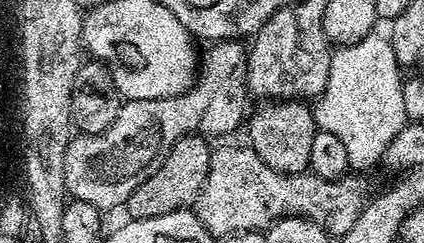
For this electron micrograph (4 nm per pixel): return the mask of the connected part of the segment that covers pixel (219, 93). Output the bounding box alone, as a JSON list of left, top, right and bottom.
[65,39,249,209]

